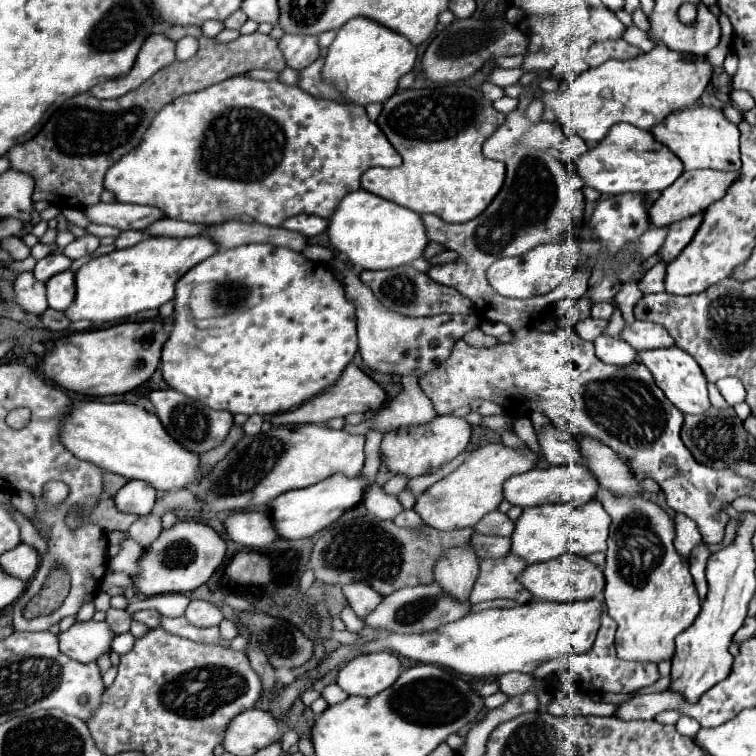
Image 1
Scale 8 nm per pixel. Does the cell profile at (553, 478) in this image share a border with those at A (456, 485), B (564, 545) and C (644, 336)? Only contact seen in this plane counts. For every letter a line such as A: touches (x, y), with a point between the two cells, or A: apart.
A: touches (510, 477)
B: touches (559, 502)
C: apart

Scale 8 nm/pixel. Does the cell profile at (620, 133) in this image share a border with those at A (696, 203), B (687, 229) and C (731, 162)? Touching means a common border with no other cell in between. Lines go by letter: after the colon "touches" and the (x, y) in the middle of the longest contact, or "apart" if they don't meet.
A: touches (673, 182)
B: apart
C: touches (668, 148)

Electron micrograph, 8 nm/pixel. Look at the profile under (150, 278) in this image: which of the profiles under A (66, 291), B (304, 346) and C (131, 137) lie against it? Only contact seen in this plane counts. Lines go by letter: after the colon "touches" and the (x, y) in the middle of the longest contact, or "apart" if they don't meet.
A: touches (75, 292)
B: touches (190, 269)
C: apart

